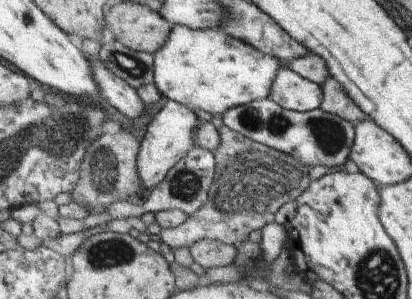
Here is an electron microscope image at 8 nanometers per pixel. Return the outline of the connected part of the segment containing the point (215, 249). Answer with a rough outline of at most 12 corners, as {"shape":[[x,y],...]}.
{"shape":[[200,240],[190,248],[204,269],[236,262],[236,245]]}

